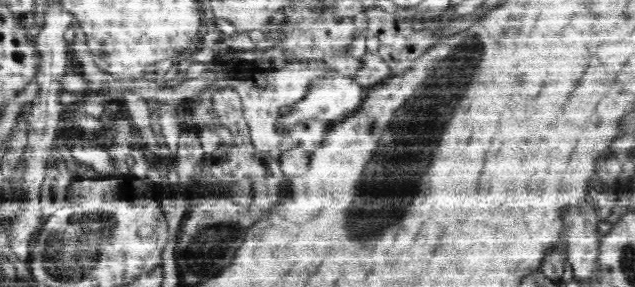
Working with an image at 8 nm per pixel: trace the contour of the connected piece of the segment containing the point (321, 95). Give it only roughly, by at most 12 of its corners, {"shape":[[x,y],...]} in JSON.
{"shape":[[329,75],[293,107],[285,125],[299,117],[345,119],[363,103],[349,76]]}

